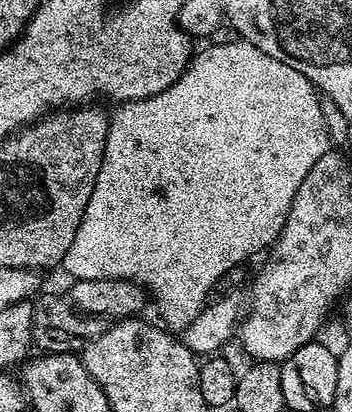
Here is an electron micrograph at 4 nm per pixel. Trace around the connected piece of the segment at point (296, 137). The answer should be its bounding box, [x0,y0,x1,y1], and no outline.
[61,40,333,332]

